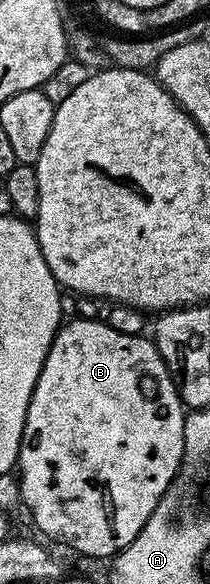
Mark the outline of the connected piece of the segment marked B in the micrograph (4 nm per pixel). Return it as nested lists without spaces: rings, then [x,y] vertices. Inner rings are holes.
[[[81,317],[78,321],[66,320],[57,330],[55,339],[51,343],[51,351],[47,351],[47,359],[43,363],[43,371],[39,371],[39,379],[35,383],[35,391],[31,395],[31,403],[27,407],[27,419],[23,427],[23,439],[21,440],[21,453],[17,456],[19,480],[21,483],[21,501],[23,509],[29,512],[33,525],[42,533],[42,538],[50,537],[85,557],[106,557],[112,559],[118,553],[122,553],[143,531],[143,523],[151,519],[158,503],[170,492],[173,480],[177,473],[182,472],[185,460],[185,440],[183,439],[183,427],[185,426],[185,414],[187,410],[181,404],[181,396],[177,394],[175,383],[159,355],[156,345],[148,336],[135,333],[115,331],[108,320],[92,321],[89,317]]]

